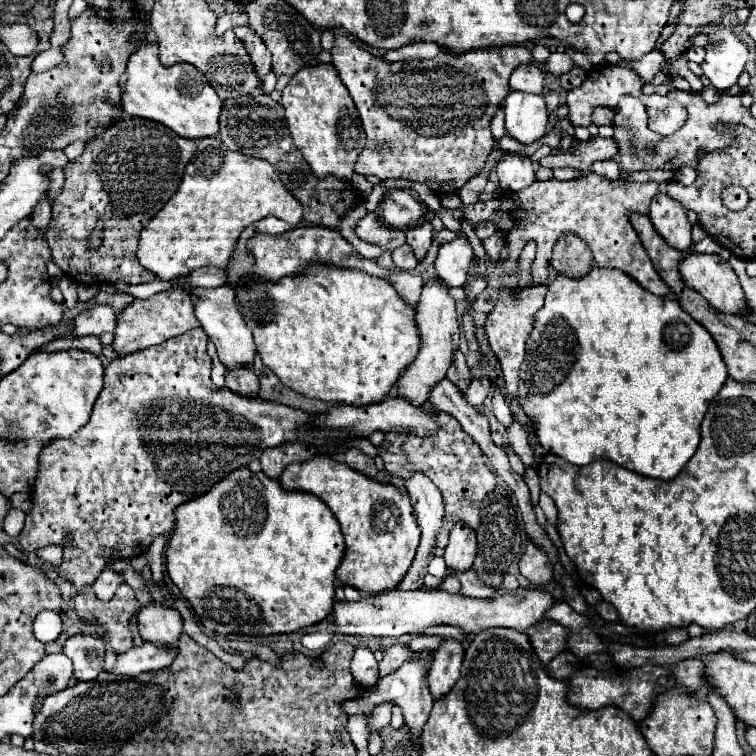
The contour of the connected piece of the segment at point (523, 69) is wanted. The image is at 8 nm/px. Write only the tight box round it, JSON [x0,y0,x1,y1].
[511,65,543,93]

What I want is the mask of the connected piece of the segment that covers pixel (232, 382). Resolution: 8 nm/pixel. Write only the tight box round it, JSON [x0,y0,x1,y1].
[225,367,259,395]

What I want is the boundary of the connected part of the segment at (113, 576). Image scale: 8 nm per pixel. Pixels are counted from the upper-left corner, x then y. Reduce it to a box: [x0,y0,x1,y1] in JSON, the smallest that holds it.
[93,569,121,601]

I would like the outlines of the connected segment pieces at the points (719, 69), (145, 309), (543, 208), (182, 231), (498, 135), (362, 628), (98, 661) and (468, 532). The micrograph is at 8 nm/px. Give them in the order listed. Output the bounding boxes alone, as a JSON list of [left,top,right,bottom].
[[701,27,749,91],[113,289,199,355],[463,173,673,297],[137,137,303,281],[490,106,505,140],[333,589,555,637],[63,635,105,681],[445,521,477,571]]

